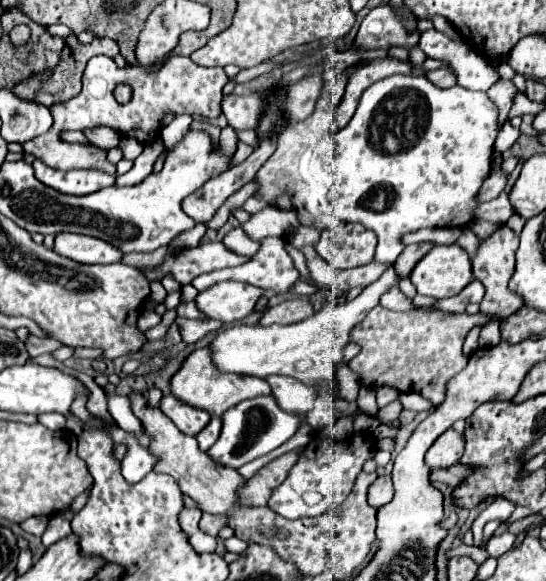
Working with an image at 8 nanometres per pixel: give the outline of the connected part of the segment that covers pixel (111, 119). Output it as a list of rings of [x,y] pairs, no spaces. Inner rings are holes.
[[[92,56],[88,60],[88,66],[82,76],[82,90],[78,98],[72,98],[70,102],[56,104],[50,108],[54,116],[54,126],[48,134],[42,134],[24,146],[24,152],[34,154],[36,158],[44,160],[48,166],[58,170],[74,170],[74,168],[90,168],[86,162],[76,162],[76,146],[80,142],[62,142],[58,138],[60,130],[84,130],[90,126],[106,124],[122,132],[124,136],[136,138],[140,142],[154,140],[162,116],[166,112],[176,114],[202,114],[204,118],[216,118],[220,114],[220,102],[222,102],[222,88],[228,82],[228,76],[222,68],[206,68],[192,62],[192,58],[186,56],[168,56],[166,62],[158,70],[150,70],[144,66],[126,66],[122,70],[116,68],[114,60],[108,56]],[[118,82],[126,82],[132,86],[134,96],[128,104],[118,104],[112,96],[112,90]]]

